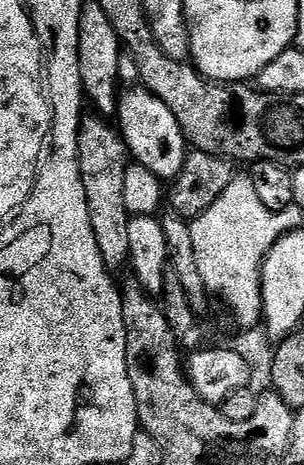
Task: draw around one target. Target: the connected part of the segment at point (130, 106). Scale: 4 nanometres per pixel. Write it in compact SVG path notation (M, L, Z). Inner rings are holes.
M145 87L130 89L118 98L116 124L122 138L130 149L130 156L137 164L142 165L152 175L156 175L163 183L173 182L186 162L188 142L180 123L176 123L176 115L164 107L164 103Z

